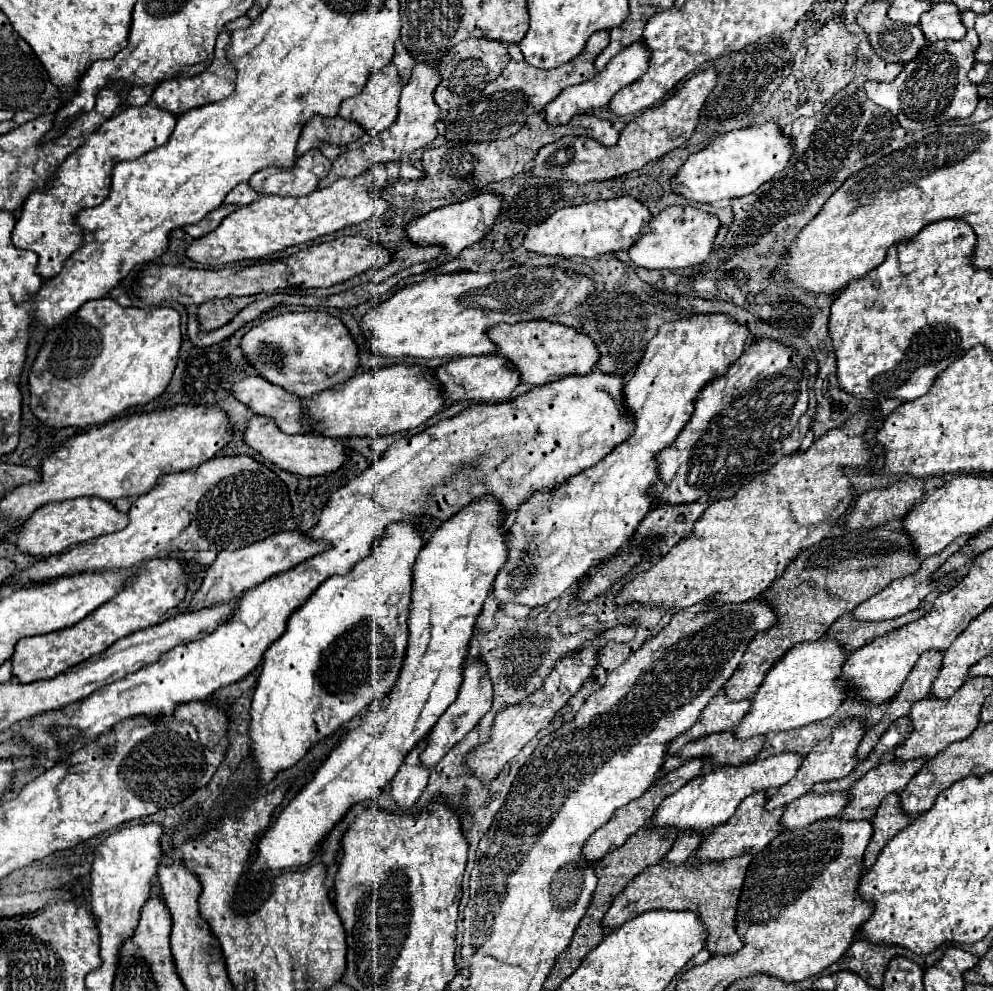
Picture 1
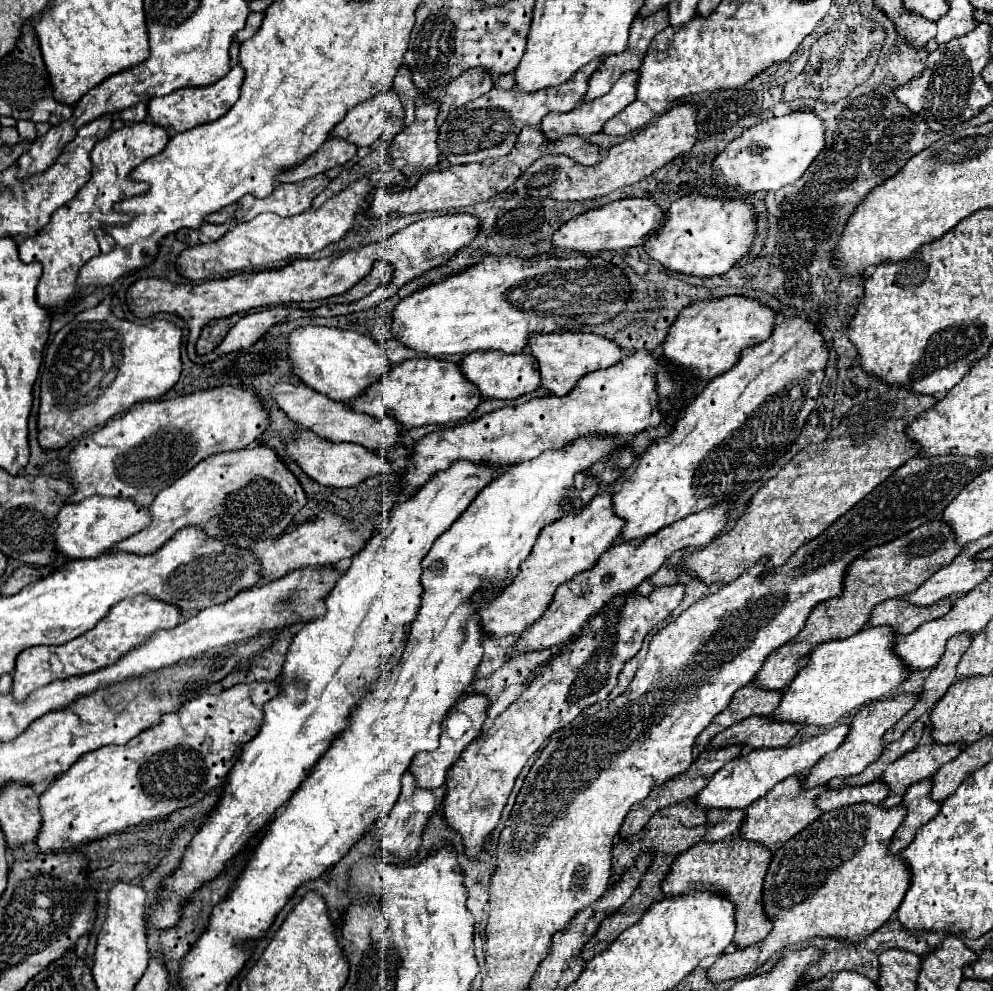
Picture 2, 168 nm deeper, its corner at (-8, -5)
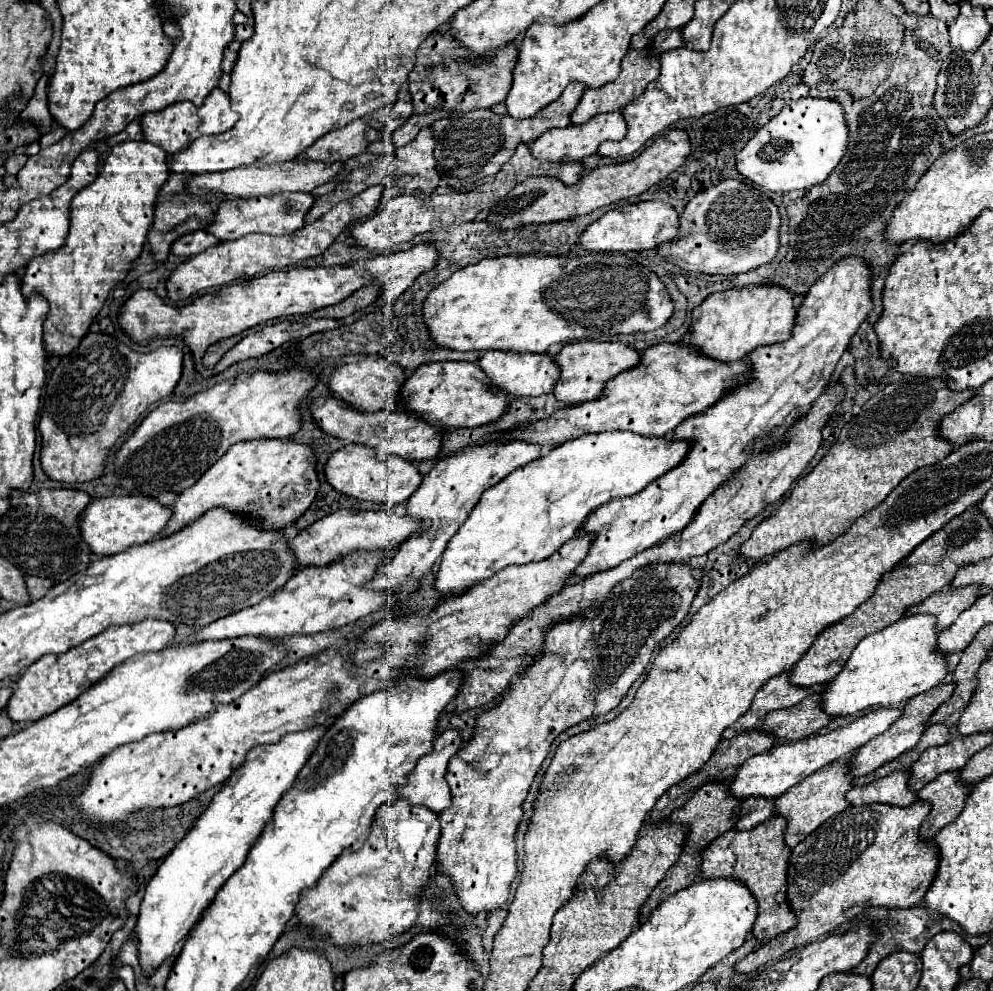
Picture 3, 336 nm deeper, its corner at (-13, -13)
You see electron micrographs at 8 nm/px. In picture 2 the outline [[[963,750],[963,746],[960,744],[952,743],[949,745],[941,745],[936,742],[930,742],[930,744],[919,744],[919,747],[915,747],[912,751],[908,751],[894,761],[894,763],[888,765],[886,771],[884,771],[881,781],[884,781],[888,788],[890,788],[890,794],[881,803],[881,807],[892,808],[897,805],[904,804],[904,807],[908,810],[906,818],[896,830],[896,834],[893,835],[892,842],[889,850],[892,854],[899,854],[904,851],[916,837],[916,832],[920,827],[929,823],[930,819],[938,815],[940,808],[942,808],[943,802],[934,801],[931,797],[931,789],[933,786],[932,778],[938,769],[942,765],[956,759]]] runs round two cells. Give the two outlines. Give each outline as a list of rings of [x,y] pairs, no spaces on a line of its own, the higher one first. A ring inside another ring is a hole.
[[[932,741],[926,745],[919,744],[919,747],[896,759],[888,765],[881,778],[890,788],[890,794],[881,807],[901,805],[906,790],[913,783],[933,777],[942,765],[956,759],[962,750],[960,744],[941,745]]]
[[[932,778],[913,783],[906,790],[902,804],[908,810],[906,818],[893,835],[889,850],[892,854],[904,851],[916,837],[920,827],[929,823],[930,819],[938,815],[943,802],[934,801],[931,797]]]

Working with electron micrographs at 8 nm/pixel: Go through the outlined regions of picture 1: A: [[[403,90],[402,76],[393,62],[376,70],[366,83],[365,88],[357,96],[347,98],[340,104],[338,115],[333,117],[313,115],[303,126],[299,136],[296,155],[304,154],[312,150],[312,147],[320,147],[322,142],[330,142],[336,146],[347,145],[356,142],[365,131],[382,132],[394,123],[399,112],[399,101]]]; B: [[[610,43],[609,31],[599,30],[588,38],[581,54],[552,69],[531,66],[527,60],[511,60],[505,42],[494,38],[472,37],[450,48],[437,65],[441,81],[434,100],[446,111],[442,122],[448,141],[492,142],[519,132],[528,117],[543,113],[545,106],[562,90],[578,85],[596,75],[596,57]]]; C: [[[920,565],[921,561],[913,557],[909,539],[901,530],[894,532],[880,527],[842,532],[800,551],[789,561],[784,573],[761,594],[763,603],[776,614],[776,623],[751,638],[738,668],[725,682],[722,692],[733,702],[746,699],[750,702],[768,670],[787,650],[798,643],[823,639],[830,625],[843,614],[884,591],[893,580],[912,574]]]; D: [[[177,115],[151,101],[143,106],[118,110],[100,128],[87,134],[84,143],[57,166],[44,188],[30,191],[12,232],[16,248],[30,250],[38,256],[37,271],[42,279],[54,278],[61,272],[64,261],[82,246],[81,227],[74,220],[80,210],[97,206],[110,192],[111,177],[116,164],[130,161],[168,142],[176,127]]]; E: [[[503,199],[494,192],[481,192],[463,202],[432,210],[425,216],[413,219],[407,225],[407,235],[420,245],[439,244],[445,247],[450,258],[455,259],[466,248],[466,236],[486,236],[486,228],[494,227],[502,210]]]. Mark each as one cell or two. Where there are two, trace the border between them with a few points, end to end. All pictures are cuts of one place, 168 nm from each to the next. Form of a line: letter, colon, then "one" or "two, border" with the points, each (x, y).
A: two, border (338, 115), (356, 120), (365, 130)
B: two, border (510, 59), (501, 72), (480, 92), (477, 98), (446, 111)
C: one
D: one
E: one

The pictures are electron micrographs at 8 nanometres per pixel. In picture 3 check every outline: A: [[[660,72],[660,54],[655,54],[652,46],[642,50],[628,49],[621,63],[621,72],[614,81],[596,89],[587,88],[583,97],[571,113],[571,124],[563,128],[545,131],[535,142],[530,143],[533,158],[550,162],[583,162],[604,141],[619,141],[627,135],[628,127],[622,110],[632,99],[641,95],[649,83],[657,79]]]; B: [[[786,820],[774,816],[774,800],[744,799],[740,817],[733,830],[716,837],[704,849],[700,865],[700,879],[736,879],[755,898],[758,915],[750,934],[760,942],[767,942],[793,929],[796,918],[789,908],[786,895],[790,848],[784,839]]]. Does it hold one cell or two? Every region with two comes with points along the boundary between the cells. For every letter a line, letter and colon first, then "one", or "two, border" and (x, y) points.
A: two, border (621, 110), (600, 112), (585, 122), (571, 124)
B: two, border (773, 816), (747, 830), (733, 830)

